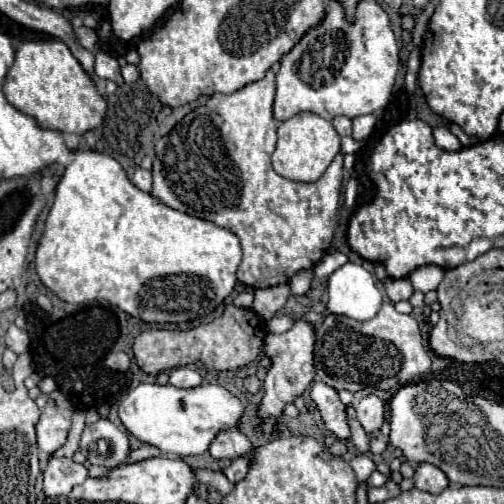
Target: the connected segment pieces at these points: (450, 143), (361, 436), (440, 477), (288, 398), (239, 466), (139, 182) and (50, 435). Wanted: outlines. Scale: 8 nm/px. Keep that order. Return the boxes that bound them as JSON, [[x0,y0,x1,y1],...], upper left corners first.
[[434,129,462,151],[346,405,368,453],[414,463,448,493],[260,319,316,431],[222,457,248,483],[132,167,152,191],[36,391,72,455]]

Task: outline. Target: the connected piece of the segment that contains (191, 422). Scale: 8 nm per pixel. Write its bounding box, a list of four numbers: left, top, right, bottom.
[118,383,244,455]

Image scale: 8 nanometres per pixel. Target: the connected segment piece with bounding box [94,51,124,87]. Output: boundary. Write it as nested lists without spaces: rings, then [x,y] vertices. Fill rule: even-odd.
[[[96,51],[96,65],[94,65],[94,69],[96,69],[96,77],[100,77],[100,79],[110,79],[110,81],[114,81],[118,87],[124,83],[122,81],[122,75],[120,75],[120,65],[118,65],[118,61],[114,59],[114,57],[110,57],[110,55],[106,55],[104,51]]]

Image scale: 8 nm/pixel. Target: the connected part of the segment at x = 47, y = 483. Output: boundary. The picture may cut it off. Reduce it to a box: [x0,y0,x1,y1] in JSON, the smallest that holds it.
[42,457,88,497]

